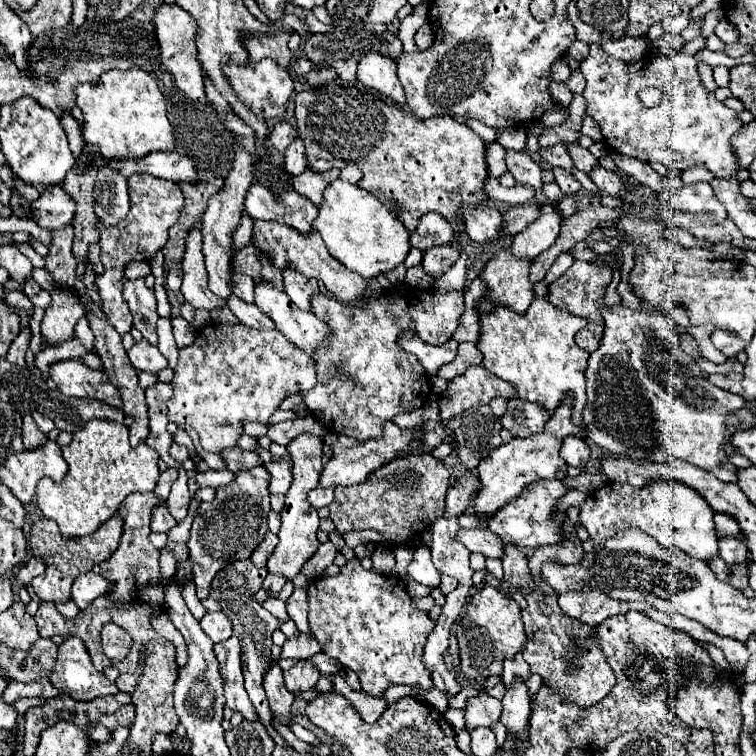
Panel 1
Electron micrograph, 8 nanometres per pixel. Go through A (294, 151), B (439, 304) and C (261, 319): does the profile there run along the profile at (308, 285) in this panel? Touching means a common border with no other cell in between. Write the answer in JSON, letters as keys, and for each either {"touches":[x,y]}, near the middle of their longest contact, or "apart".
{"A":"apart","B":{"touches":[312,298]},"C":"apart"}

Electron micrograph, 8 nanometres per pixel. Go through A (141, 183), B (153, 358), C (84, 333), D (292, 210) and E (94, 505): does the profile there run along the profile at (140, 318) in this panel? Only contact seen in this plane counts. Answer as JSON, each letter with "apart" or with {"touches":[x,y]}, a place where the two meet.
{"A":{"touches":[127,304]},"B":{"touches":[149,342]},"C":"apart","D":"apart","E":"apart"}

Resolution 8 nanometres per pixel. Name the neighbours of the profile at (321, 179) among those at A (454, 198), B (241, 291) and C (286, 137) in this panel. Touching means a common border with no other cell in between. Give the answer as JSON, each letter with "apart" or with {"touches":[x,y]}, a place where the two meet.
{"A":{"touches":[324,171]},"B":"apart","C":"apart"}

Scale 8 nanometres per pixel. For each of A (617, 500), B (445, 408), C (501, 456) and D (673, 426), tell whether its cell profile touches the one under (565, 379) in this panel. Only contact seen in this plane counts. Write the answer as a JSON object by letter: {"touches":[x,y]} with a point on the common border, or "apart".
{"A":"apart","B":{"touches":[501,378]},"C":{"touches":[572,407]},"D":{"touches":[585,389]}}

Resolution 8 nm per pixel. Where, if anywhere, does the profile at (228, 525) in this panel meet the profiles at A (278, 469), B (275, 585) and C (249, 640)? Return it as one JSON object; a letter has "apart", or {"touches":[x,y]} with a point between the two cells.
{"A":{"touches":[270,478]},"B":"apart","C":{"touches":[221,568]}}

